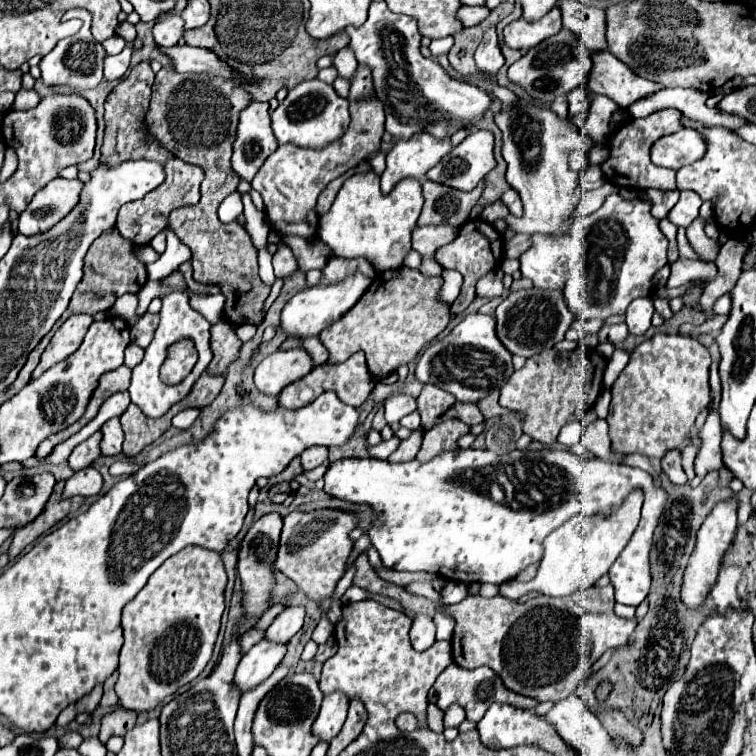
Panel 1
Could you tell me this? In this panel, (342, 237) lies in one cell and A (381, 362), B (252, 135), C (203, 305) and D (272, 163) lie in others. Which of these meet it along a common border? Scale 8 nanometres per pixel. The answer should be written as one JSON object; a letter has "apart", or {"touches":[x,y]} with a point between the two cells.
{"A":{"touches":[389,269]},"B":"apart","C":"apart","D":{"touches":[317,230]}}

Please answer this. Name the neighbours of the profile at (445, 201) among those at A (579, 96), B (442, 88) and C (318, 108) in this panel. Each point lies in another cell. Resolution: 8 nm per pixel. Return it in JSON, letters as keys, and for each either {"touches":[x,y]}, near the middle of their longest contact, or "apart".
{"A":"apart","B":"apart","C":"apart"}

